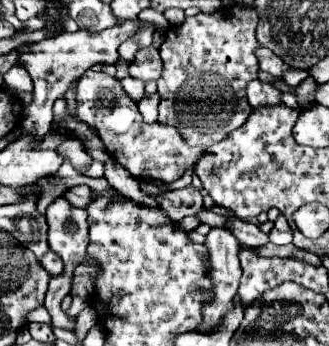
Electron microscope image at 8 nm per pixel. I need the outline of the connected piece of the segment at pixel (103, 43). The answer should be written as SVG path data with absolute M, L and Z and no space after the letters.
M123 22L119 26L107 28L103 32L63 32L55 38L45 38L41 42L35 42L31 46L19 46L17 48L17 60L25 70L31 74L35 82L33 102L23 110L23 118L19 122L21 134L37 134L37 138L45 138L45 134L51 132L53 122L53 102L57 98L63 98L69 84L79 78L87 68L93 64L115 64L115 52L119 44L123 44L127 38L131 38L139 30L141 22Z

